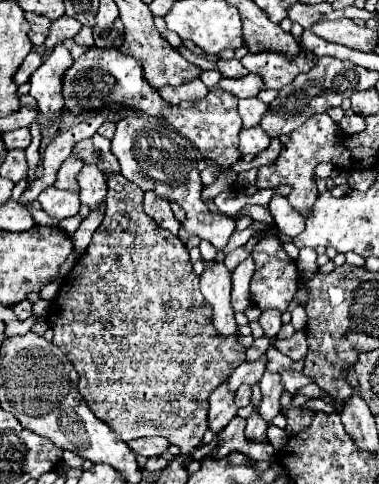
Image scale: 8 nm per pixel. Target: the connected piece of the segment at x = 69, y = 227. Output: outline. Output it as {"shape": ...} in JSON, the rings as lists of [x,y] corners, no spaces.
{"shape":[[[77,214],[76,216],[61,220],[58,224],[58,227],[61,230],[64,230],[64,232],[66,232],[66,234],[69,236],[72,236],[74,232],[79,228],[81,222],[82,217]]]}

